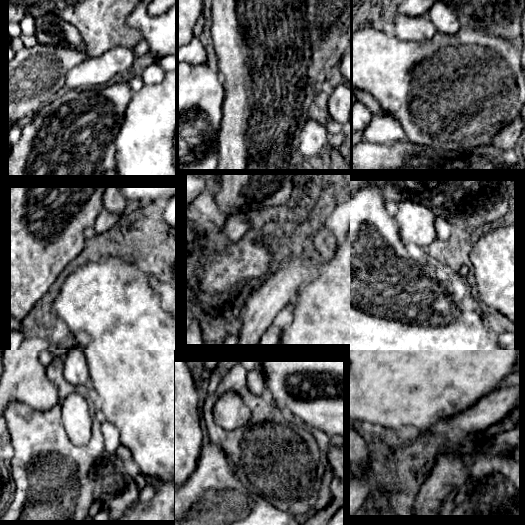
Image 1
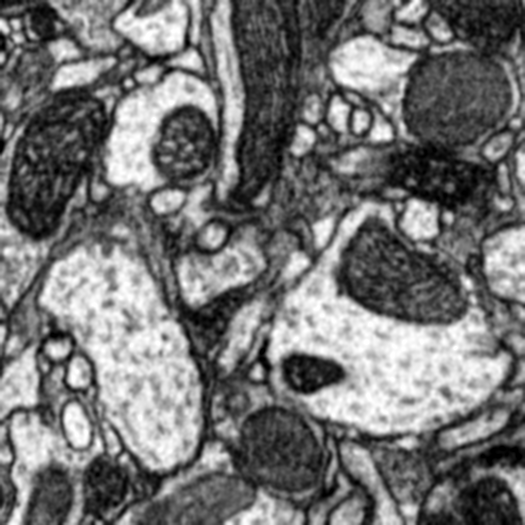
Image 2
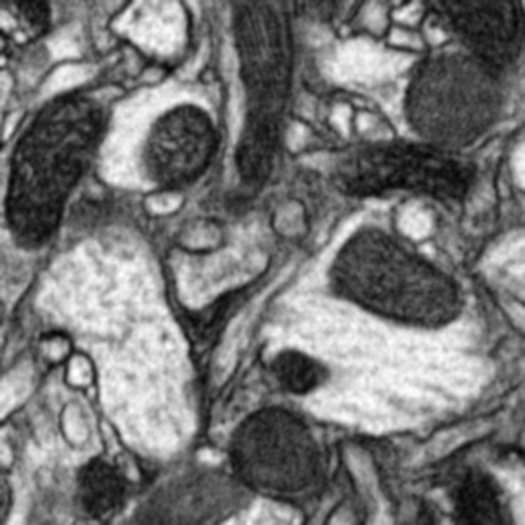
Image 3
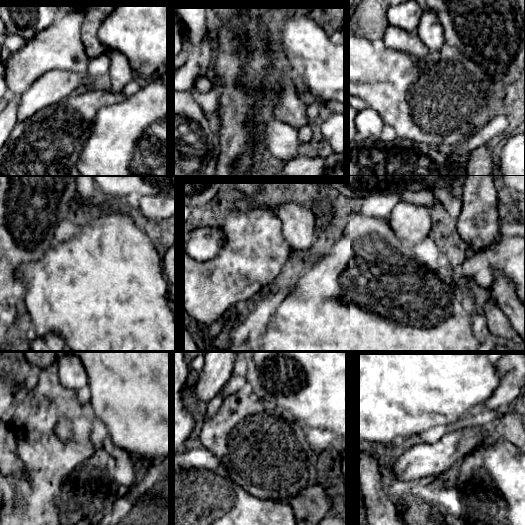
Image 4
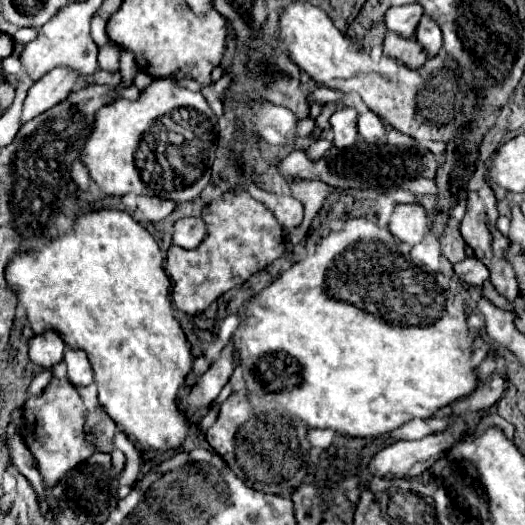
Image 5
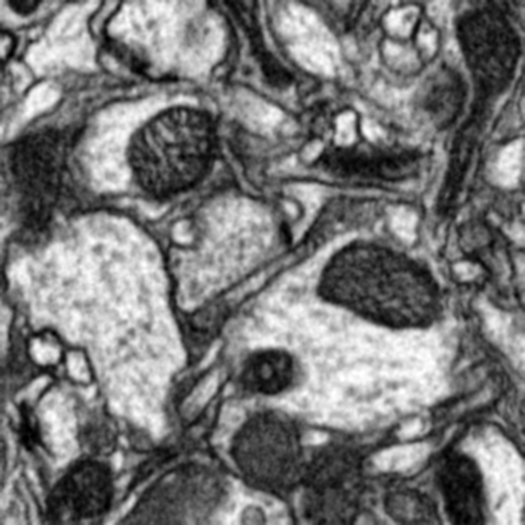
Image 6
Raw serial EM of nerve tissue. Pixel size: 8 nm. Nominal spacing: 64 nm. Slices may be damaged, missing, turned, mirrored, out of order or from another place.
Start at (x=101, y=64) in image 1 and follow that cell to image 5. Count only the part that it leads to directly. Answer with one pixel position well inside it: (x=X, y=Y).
(x=56, y=87)

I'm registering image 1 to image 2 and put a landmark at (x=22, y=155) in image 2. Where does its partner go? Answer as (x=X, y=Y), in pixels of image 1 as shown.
(x=30, y=155)

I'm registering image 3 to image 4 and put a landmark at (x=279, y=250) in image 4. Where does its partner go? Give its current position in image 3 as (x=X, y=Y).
(x=269, y=241)

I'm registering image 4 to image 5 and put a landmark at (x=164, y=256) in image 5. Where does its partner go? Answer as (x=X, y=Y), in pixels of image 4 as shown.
(x=163, y=257)

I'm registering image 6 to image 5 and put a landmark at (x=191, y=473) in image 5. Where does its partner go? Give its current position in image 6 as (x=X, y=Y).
(x=191, y=473)

